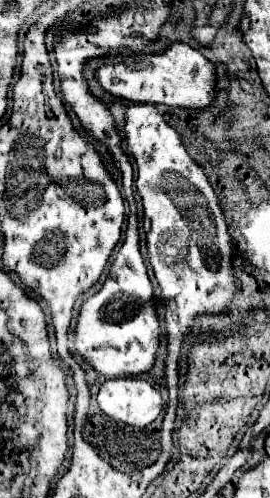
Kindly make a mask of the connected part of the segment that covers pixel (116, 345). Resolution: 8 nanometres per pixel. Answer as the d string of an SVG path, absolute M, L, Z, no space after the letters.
M108 147L116 159L116 167L122 173L122 185L126 189L126 197L132 205L132 215L126 229L126 239L122 249L118 251L110 277L116 283L104 283L102 289L92 295L80 309L80 319L76 325L76 353L86 363L90 363L96 373L104 377L136 377L148 373L154 367L156 351L160 347L160 323L156 315L156 295L152 283L148 279L148 267L140 253L140 237L138 237L138 217L134 209L132 195L132 167L128 155L122 153L122 147Z

